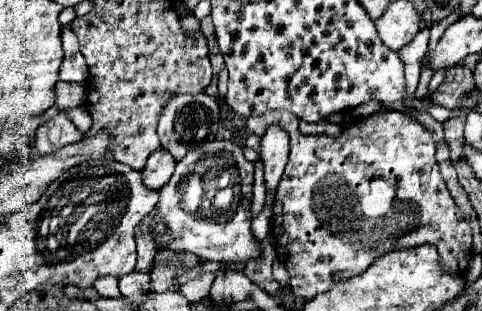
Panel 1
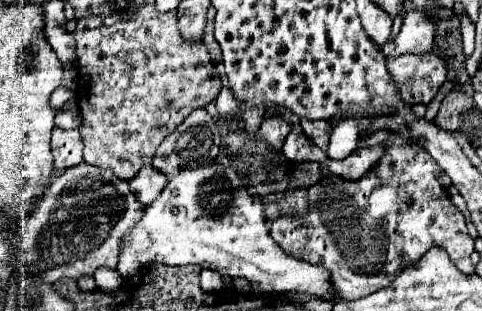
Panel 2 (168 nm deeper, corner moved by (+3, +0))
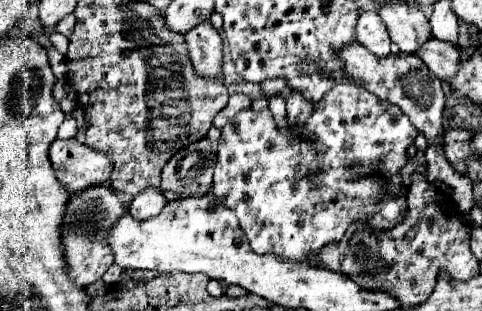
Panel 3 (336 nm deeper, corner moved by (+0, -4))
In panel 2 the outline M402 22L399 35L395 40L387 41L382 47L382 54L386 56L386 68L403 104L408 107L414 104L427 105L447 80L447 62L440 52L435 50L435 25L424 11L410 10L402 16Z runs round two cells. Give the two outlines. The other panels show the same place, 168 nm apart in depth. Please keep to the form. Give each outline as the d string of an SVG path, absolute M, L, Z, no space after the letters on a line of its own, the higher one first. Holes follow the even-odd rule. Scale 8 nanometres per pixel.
M410 10L402 16L399 35L393 41L387 41L382 47L382 54L389 57L402 54L424 55L434 52L436 29L424 11Z
M440 52L386 58L386 68L399 99L408 107L427 105L447 80L447 62Z

